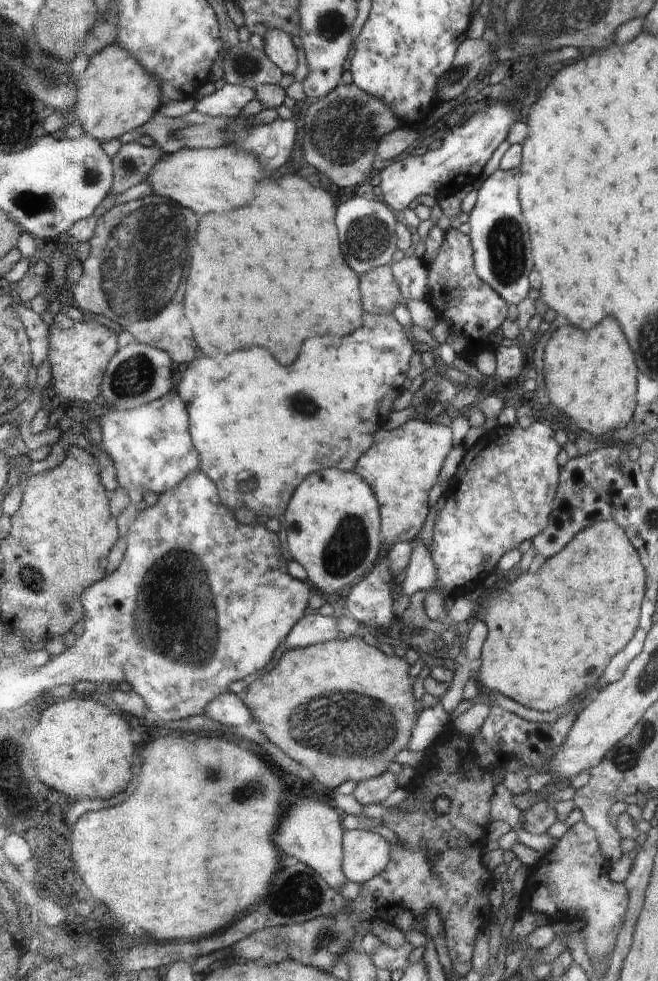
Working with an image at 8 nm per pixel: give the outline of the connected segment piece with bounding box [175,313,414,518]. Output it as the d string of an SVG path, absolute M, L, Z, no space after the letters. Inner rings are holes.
M366 313L365 316L365 323L358 327L358 332L352 332L350 336L341 338L324 335L306 340L306 348L302 348L302 352L298 356L298 364L282 366L264 348L244 348L242 352L234 352L234 354L218 354L212 358L198 358L198 360L194 360L194 364L188 364L188 368L181 373L181 382L175 390L180 394L189 411L190 432L192 432L193 443L201 457L200 470L206 476L210 476L210 480L214 480L214 484L218 484L218 488L222 488L222 500L226 500L228 508L234 508L234 510L250 508L250 510L258 512L260 516L266 514L270 518L278 518L286 510L289 500L296 494L298 484L304 478L308 478L308 474L312 475L313 472L324 471L327 468L339 468L352 472L358 459L370 448L373 443L376 422L380 420L380 416L388 416L394 400L402 392L404 380L408 380L406 372L408 372L410 358L414 354L414 346L406 338L402 326L394 320L392 313L383 315Z

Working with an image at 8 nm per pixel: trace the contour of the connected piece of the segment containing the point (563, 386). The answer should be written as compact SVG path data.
M604 320L602 324L598 324L598 328L594 328L594 332L584 332L580 328L574 328L572 324L558 328L546 344L544 372L546 372L546 388L550 400L560 408L562 414L576 420L580 428L588 430L586 434L600 436L606 434L608 430L624 428L630 422L632 412L636 408L638 368L634 354L624 338L624 332L620 330L620 324L616 320Z

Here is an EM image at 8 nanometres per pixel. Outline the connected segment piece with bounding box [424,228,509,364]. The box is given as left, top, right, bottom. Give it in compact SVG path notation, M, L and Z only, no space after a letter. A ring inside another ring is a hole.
M448 229L436 256L431 262L424 262L429 274L429 292L426 294L426 299L437 312L437 322L443 316L444 321L451 323L450 334L463 336L462 340L466 344L465 350L460 354L463 354L472 364L471 357L478 356L480 352L492 351L497 354L498 351L505 349L503 347L497 350L489 345L494 330L498 330L507 319L509 305L477 275L471 238L459 229Z

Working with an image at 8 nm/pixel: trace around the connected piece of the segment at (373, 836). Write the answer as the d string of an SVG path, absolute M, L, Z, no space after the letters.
M366 829L343 831L342 872L348 881L368 883L385 870L392 846L379 834Z

